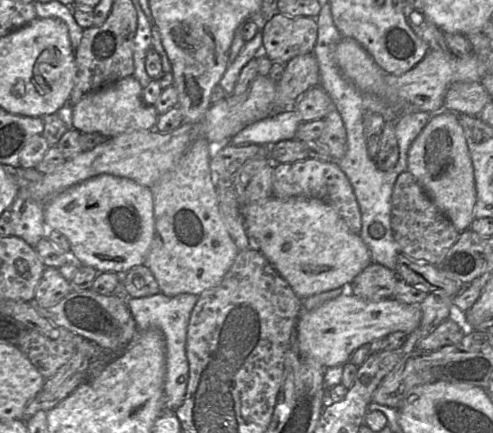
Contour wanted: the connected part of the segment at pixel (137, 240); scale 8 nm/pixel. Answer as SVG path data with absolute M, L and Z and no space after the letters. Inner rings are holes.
M101 174L50 200L45 206L44 221L47 230L59 230L68 238L71 259L82 266L93 267L99 273L115 272L124 275L133 267L146 264L155 236L154 196L151 188L131 179Z

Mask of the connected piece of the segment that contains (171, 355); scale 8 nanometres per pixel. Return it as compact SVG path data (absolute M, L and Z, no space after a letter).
M159 292L152 296L138 298L128 297L126 300L137 330L158 329L164 336L166 357L164 383L165 411L173 411L179 408L186 395L189 380L189 365L186 356L187 330L192 310L198 299L198 295L190 293L169 297Z

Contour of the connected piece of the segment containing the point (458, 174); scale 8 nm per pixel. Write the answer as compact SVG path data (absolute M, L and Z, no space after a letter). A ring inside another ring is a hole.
M441 110L432 115L408 151L407 171L425 190L437 208L463 232L474 221L476 186L465 132L455 112Z

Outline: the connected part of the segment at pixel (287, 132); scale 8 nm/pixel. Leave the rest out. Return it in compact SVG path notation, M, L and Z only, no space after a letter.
M297 110L270 115L240 131L229 144L271 146L279 141L291 140L296 138L296 132L302 122Z

